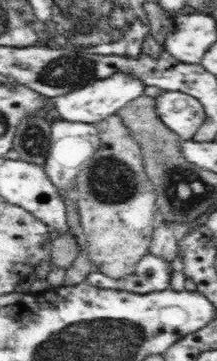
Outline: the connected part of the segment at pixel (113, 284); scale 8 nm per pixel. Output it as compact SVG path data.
M149 252L140 259L135 271L126 278L114 279L93 269L85 282L96 288L148 294L170 289L171 272L180 268L181 258L177 257L174 262L170 262Z

